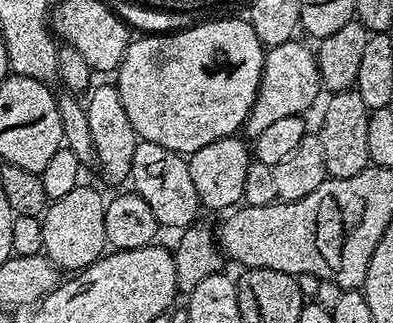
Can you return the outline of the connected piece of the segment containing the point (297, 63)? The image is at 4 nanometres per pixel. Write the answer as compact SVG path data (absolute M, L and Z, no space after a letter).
M295 38L278 44L275 48L265 49L266 65L262 67L262 81L244 125L244 132L247 132L250 138L264 134L268 126L281 122L283 118L306 114L313 106L318 92L320 93L318 57L315 49L311 45L309 48L308 45L301 44L300 40Z

